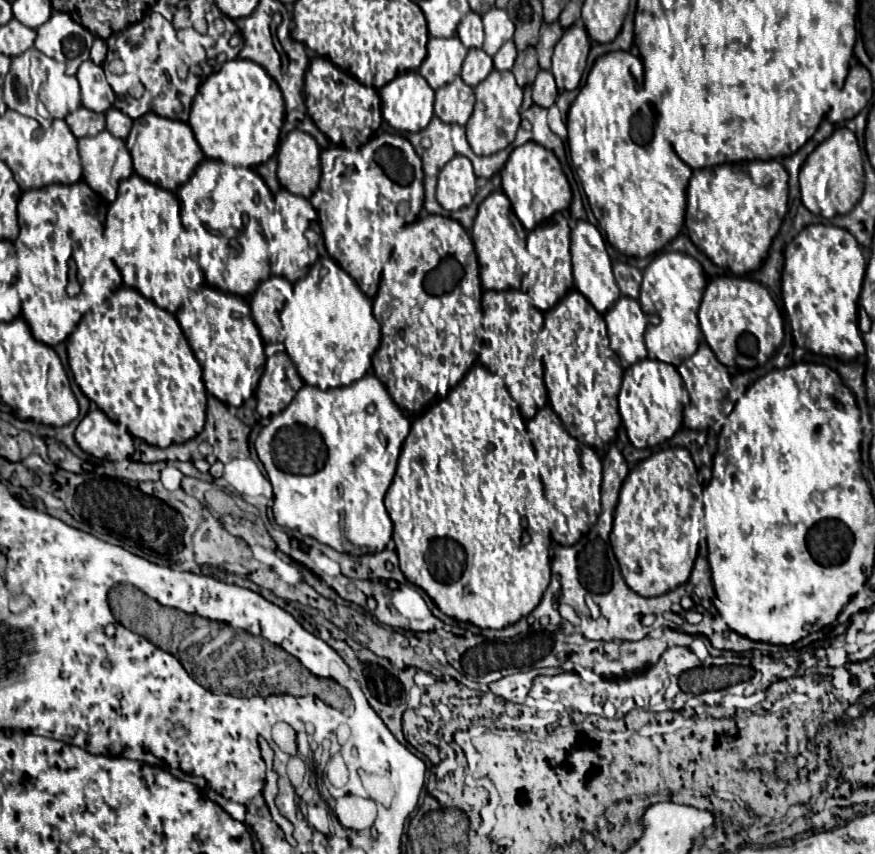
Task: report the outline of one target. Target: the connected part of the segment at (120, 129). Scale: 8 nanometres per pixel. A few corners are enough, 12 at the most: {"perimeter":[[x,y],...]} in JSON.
{"perimeter":[[109,108],[107,130],[125,140],[133,120],[117,108]]}

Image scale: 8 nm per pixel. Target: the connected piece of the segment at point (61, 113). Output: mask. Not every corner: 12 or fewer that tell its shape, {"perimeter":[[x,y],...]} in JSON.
{"perimeter":[[43,54],[47,78],[37,92],[51,118],[81,106],[80,86]]}

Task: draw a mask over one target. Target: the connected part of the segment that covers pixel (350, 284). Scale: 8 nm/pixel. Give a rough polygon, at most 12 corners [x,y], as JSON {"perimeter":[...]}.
{"perimeter":[[329,258],[295,282],[285,348],[303,382],[361,380],[371,300]]}

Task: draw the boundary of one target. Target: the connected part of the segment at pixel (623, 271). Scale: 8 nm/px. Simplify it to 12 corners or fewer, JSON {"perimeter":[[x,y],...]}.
{"perimeter":[[617,262],[613,266],[623,296],[639,298],[641,270]]}

